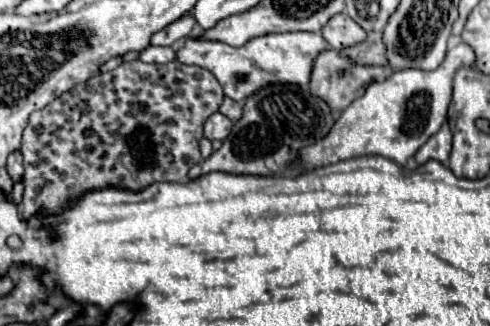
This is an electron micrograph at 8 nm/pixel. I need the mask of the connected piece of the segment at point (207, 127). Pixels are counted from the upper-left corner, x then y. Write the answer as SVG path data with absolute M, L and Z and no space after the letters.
M214 113L206 123L204 123L204 137L208 137L210 141L220 139L224 141L228 137L232 129L232 121L228 117L224 117L222 113Z

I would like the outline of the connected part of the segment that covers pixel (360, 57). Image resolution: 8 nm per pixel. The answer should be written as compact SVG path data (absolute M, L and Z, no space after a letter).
M368 33L366 41L338 51L342 57L350 57L352 61L358 61L360 65L386 65L386 55L384 55L384 43L382 43L382 33Z

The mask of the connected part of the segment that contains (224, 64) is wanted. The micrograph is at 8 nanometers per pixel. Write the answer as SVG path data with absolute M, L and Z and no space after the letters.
M278 33L278 35L262 35L250 39L242 47L230 47L220 41L204 41L188 35L184 47L178 49L178 61L186 65L198 65L220 81L224 95L244 103L244 99L268 83L296 83L304 85L310 81L312 65L318 53L326 51L328 43L320 33Z

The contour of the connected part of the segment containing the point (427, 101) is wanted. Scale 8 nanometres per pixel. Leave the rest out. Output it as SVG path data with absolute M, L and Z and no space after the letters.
M466 43L452 47L446 61L434 71L404 69L380 83L370 83L366 93L350 103L324 139L300 151L298 165L314 169L362 155L380 155L404 165L446 121L446 109L452 97L452 77L460 67L474 67L474 51Z

